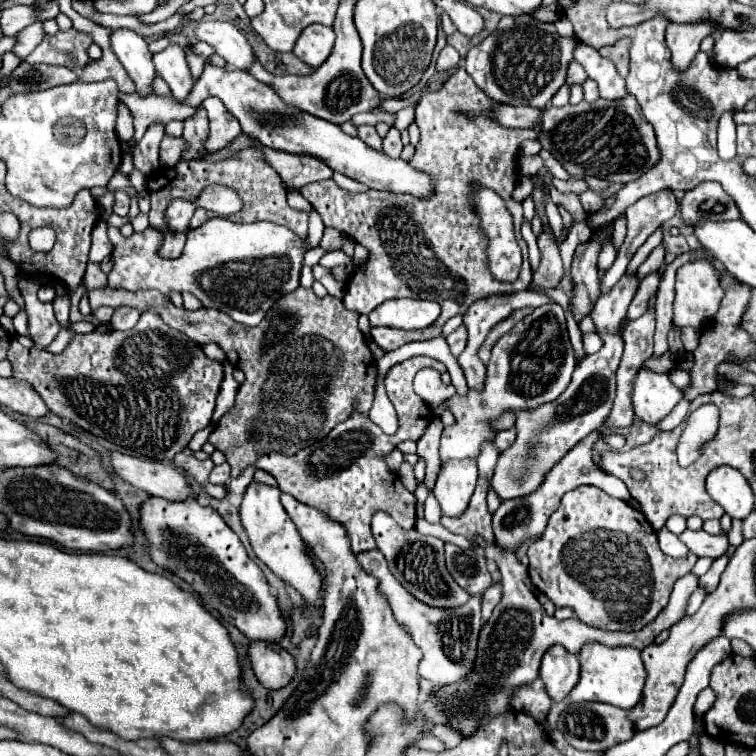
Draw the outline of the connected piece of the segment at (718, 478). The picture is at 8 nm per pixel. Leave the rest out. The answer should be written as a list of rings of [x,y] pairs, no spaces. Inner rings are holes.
[[[716,467],[706,479],[706,491],[730,517],[744,519],[754,509],[752,489],[734,467]]]

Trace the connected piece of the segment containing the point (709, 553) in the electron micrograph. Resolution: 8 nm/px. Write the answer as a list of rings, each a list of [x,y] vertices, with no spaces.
[[[686,529],[684,533],[678,535],[682,543],[688,545],[688,549],[698,555],[698,557],[710,557],[716,559],[720,557],[726,549],[728,549],[728,535],[720,533],[720,535],[710,535],[706,531],[690,531]]]

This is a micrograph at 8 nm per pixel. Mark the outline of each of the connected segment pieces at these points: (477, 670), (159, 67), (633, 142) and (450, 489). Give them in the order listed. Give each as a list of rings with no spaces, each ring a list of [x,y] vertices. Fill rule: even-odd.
[[[482,539],[478,541],[486,557],[490,561],[496,561],[498,571],[502,573],[502,585],[504,593],[500,603],[494,607],[492,617],[482,625],[480,637],[478,637],[478,651],[476,651],[476,661],[472,671],[468,673],[468,679],[464,683],[452,683],[438,687],[432,691],[432,695],[420,703],[420,713],[426,719],[428,725],[450,725],[458,733],[464,735],[474,735],[480,725],[490,723],[490,719],[496,719],[500,715],[508,715],[512,711],[512,691],[516,687],[522,687],[524,683],[532,683],[532,679],[538,677],[538,667],[544,651],[556,643],[564,645],[568,651],[578,653],[580,647],[588,641],[598,641],[608,647],[620,647],[620,645],[630,645],[636,649],[642,649],[654,641],[658,633],[664,629],[670,629],[676,621],[680,621],[686,615],[686,607],[690,601],[690,595],[698,587],[698,577],[694,573],[688,573],[680,577],[674,585],[674,591],[670,595],[670,601],[666,609],[652,621],[648,627],[642,627],[640,631],[602,631],[602,629],[592,629],[586,623],[580,623],[580,619],[572,617],[566,621],[558,621],[554,615],[548,615],[536,595],[526,587],[524,579],[528,577],[528,569],[518,563],[514,553],[504,553],[498,549],[494,543],[484,543]]]
[[[170,43],[164,51],[154,55],[154,69],[168,83],[176,99],[184,99],[190,93],[194,81],[190,77],[186,55],[176,43]]]
[[[632,95],[618,101],[598,99],[594,103],[582,101],[580,105],[548,107],[542,117],[538,139],[542,147],[546,147],[558,163],[564,165],[570,177],[598,177],[618,185],[636,181],[658,161],[660,155],[652,125],[640,115],[640,105]],[[620,115],[626,117],[624,123],[616,119]]]
[[[464,459],[444,463],[434,485],[434,497],[442,507],[442,515],[460,517],[466,511],[472,491],[476,487],[476,479],[476,461]]]

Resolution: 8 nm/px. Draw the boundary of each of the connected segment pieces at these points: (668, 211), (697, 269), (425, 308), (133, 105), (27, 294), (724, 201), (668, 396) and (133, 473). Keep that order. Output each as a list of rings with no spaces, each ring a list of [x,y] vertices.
[[[662,189],[662,191],[658,191],[658,193],[646,195],[646,197],[638,199],[636,203],[632,203],[632,205],[626,209],[626,217],[628,217],[626,241],[624,241],[624,245],[620,247],[614,265],[612,265],[612,267],[602,275],[602,279],[600,279],[600,293],[602,293],[602,295],[608,293],[608,291],[622,279],[622,275],[624,275],[624,271],[626,271],[626,265],[630,263],[630,259],[632,259],[632,255],[636,253],[636,249],[638,249],[658,227],[662,227],[666,221],[670,221],[670,219],[674,217],[676,209],[678,209],[678,201],[676,201],[672,189]]]
[[[708,261],[686,263],[676,273],[676,297],[674,297],[674,319],[672,319],[672,323],[678,329],[702,327],[706,321],[716,317],[716,311],[720,309],[722,297],[724,297],[724,291],[718,285],[718,275]]]
[[[392,299],[378,305],[370,313],[370,327],[396,327],[396,329],[424,329],[440,315],[436,301],[420,299]]]
[[[120,93],[120,101],[128,103],[128,109],[134,113],[134,129],[136,135],[142,135],[150,123],[168,123],[172,119],[184,121],[186,117],[194,115],[196,108],[176,103],[172,97],[158,97],[158,95],[124,95]]]
[[[22,277],[20,283],[20,293],[26,301],[26,313],[28,313],[28,335],[32,337],[34,343],[46,347],[50,345],[56,335],[60,333],[60,323],[54,317],[54,309],[52,303],[42,303],[36,297],[36,291],[40,289],[40,283],[30,279],[30,277]]]
[[[712,181],[700,183],[700,187],[686,191],[680,207],[682,219],[688,225],[698,223],[700,219],[740,219],[740,209],[736,207],[736,203],[728,199],[728,193],[720,187],[720,183]]]
[[[640,369],[632,385],[634,415],[644,423],[662,421],[684,393],[670,381],[668,375],[658,375],[650,369]]]
[[[118,451],[110,453],[110,465],[118,477],[148,495],[158,495],[170,501],[196,497],[190,489],[184,473],[176,467],[164,465],[160,461],[144,461]]]

